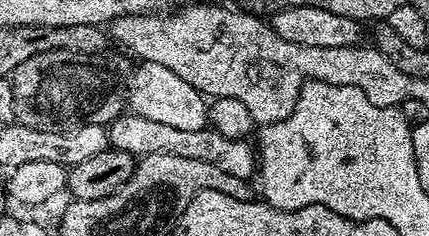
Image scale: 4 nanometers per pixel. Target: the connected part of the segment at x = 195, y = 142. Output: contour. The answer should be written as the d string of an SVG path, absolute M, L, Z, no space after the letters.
M123 113L113 119L109 125L110 147L115 151L127 151L128 154L141 157L152 153L168 153L172 157L188 157L192 161L208 161L232 177L247 181L256 175L256 151L249 147L247 140L229 139L218 131L201 127L200 129L175 129L173 125L160 125L160 121L148 121L133 113Z

